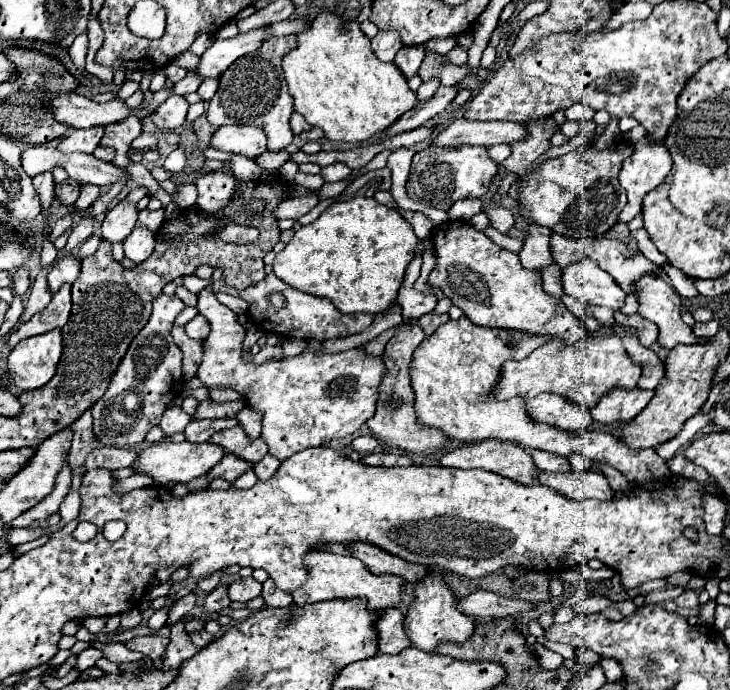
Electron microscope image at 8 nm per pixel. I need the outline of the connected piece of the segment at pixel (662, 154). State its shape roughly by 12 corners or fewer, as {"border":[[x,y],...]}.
{"border":[[648,136],[620,170],[628,204],[618,222],[642,210],[644,196],[672,170],[670,152]]}

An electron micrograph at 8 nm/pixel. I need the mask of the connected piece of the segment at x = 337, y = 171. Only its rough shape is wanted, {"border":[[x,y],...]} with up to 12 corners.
{"border":[[342,162],[324,166],[324,182],[344,180],[352,170]]}

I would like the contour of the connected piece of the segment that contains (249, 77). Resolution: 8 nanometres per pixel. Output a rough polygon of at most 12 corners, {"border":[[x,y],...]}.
{"border":[[296,36],[238,58],[208,102],[214,128],[262,128],[268,151],[291,144],[282,58]]}

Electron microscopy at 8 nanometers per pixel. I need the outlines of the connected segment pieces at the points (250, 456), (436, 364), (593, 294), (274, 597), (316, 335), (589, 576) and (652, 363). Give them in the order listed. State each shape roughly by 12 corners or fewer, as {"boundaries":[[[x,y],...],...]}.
{"boundaries":[[[242,426],[216,432],[212,444],[256,464],[268,454],[266,444],[250,440]],[[448,320],[414,350],[414,408],[462,442],[580,452],[630,482],[668,478],[652,448],[534,424],[480,400],[504,360],[548,338]],[[588,258],[566,266],[568,296],[620,310],[626,294]],[[270,578],[262,584],[266,606],[284,608],[292,596],[276,588]],[[276,274],[234,292],[264,332],[346,338],[372,314],[342,314]],[[588,566],[578,568],[586,580],[606,582],[612,580],[612,568],[592,570]],[[614,326],[628,356],[642,366],[638,388],[654,390],[664,376],[662,360],[638,344],[630,332]]]}

